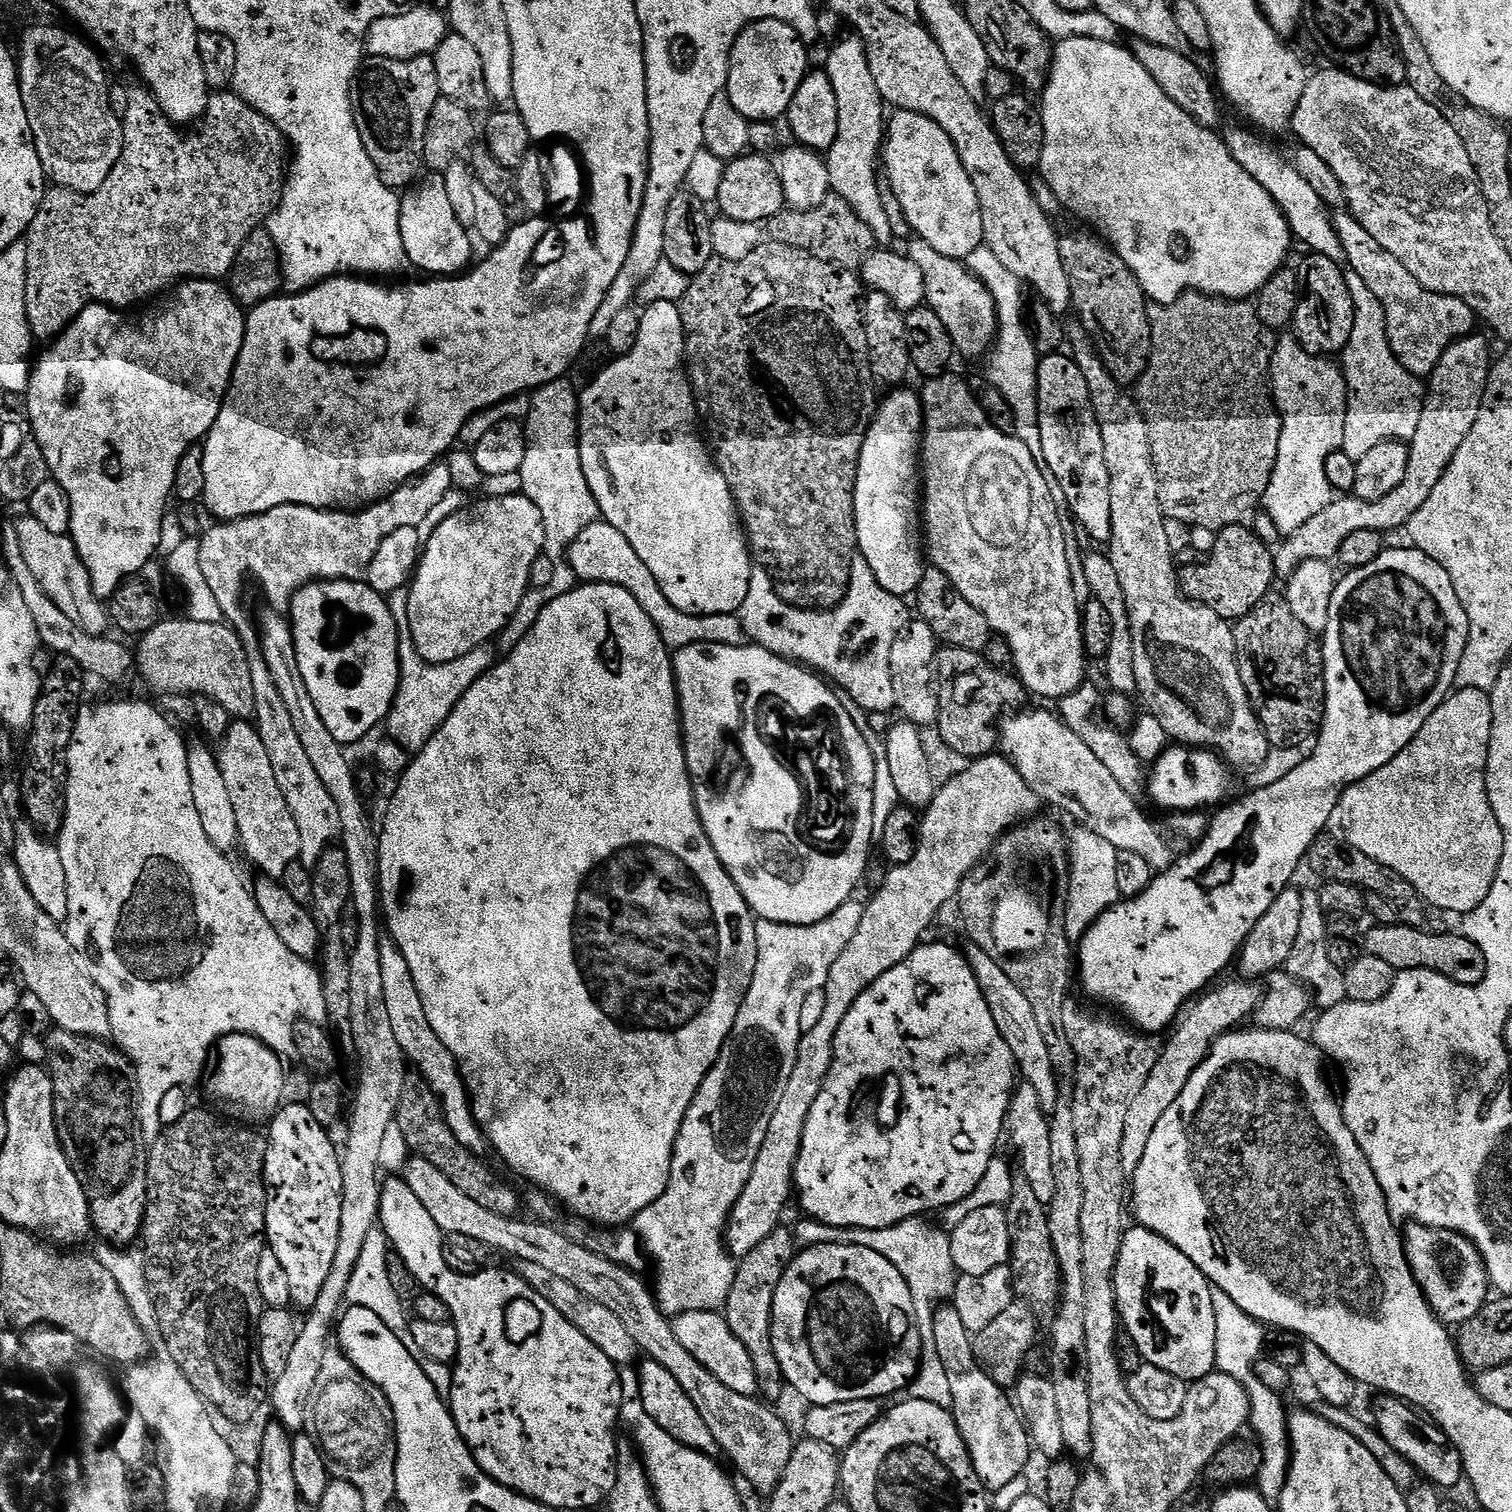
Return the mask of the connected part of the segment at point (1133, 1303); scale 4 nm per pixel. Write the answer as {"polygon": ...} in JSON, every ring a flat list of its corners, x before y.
{"polygon":[[1143,1226,1121,1235,1111,1273,1115,1315,1120,1315,1143,1363,1158,1366,1177,1381,1209,1376,1215,1362,1214,1307,1204,1295,1209,1285,1196,1267,1173,1244]]}

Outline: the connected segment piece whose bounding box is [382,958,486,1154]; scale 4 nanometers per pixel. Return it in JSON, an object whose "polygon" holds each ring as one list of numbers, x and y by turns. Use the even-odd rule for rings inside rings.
{"polygon":[[393,958,392,961,390,959,387,961,382,974,382,994,392,1015,392,1021,396,1025,396,1033,403,1044,405,1057,408,1057,411,1063,413,1060,416,1063,417,1070,424,1075,424,1080,428,1083,429,1088,427,1088,427,1091,433,1097,436,1095,440,1099,441,1105,439,1104,439,1107,442,1109,444,1123,452,1131,454,1138,461,1147,473,1154,479,1153,479,1148,485,1147,486,1142,482,1137,480,1128,476,1125,476,1120,472,1117,470,1101,462,1087,459,1071,448,1054,442,1051,440,1043,433,1033,421,1023,424,1019,422,1002,418,998,412,976,403,960]]}

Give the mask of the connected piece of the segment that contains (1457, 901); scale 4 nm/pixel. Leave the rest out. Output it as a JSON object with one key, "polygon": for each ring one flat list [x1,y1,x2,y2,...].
{"polygon":[[1456,688,1437,706,1433,712,1427,713,1424,725,1416,731,1416,737,1406,745,1392,761,1382,766,1374,774,1362,778,1357,784,1351,784,1349,788,1340,793,1336,809,1332,811,1332,817,1328,820,1327,831,1334,839,1343,842,1347,847,1366,854,1366,858,1374,858,1383,868,1392,871,1393,876,1401,876,1407,884,1413,884,1414,890,1424,899,1425,905,1441,908,1444,912,1460,912,1467,914,1483,902,1492,880,1496,877,1496,867,1499,864,1498,840,1492,837,1494,833,1494,821,1492,818,1492,805,1488,803,1484,788,1486,733,1489,731,1489,697,1478,688]]}

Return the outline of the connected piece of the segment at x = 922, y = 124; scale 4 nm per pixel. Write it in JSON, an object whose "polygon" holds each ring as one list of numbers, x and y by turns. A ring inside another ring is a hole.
{"polygon":[[893,111,883,129,882,168,888,175,892,196,913,228,934,251,951,260,967,261,981,247,984,227,972,180,960,164,950,138,932,120,917,112]]}

